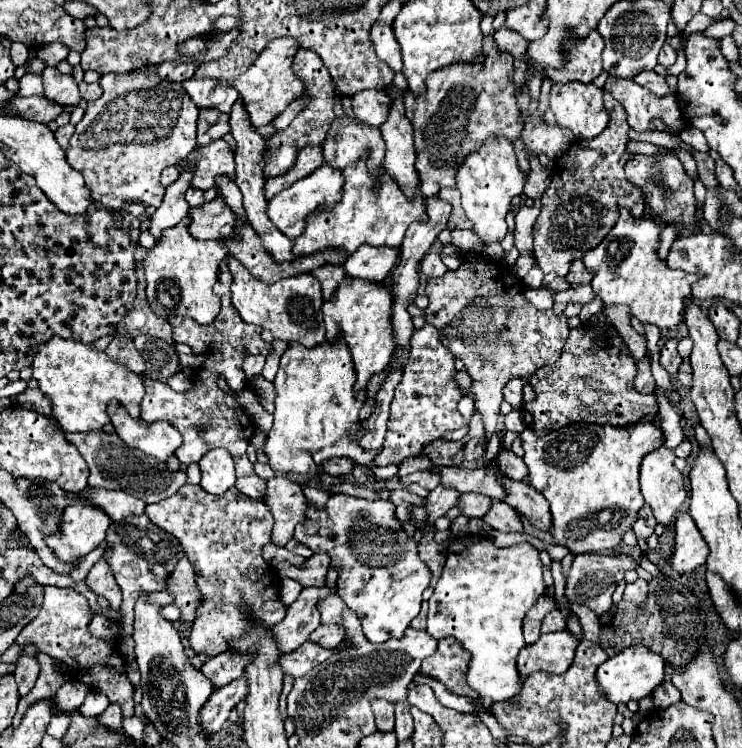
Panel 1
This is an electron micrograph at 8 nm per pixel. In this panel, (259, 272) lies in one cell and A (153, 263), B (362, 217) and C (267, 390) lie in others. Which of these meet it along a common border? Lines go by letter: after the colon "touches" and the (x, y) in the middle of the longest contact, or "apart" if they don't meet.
A: touches (225, 248)
B: touches (322, 251)
C: apart

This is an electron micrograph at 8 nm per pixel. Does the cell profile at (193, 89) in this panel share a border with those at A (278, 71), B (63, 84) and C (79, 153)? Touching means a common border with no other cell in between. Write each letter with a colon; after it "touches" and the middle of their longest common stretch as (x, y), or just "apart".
A: touches (235, 90)
B: apart
C: touches (189, 97)

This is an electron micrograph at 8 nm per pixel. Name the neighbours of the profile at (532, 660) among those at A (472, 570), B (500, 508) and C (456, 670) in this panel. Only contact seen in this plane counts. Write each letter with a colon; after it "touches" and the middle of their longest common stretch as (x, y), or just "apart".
A: touches (516, 661)
B: apart
C: apart

